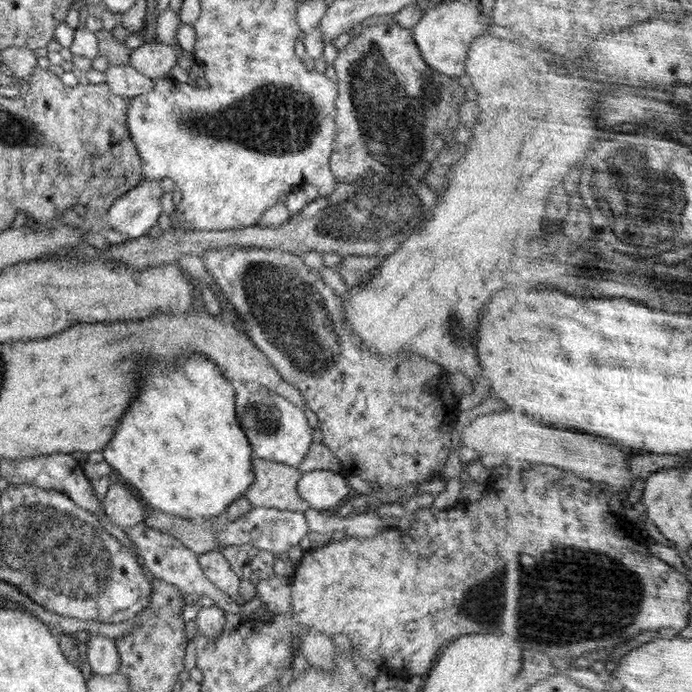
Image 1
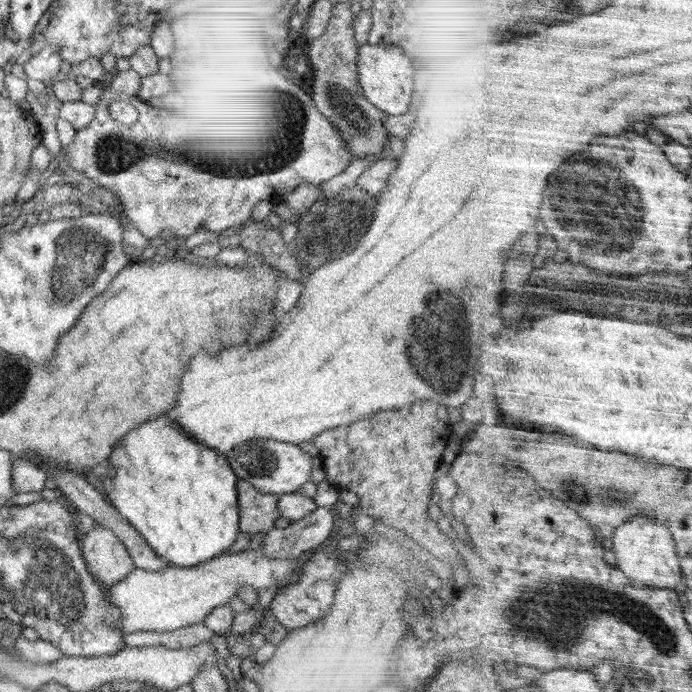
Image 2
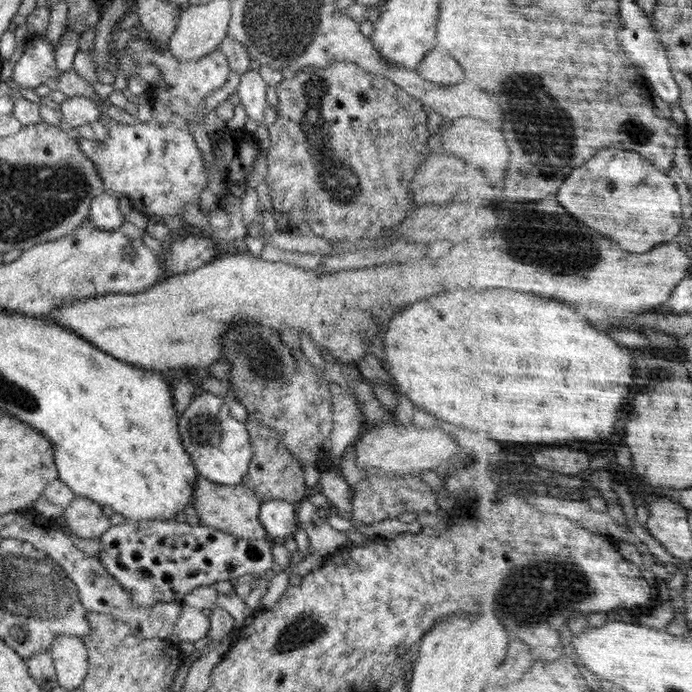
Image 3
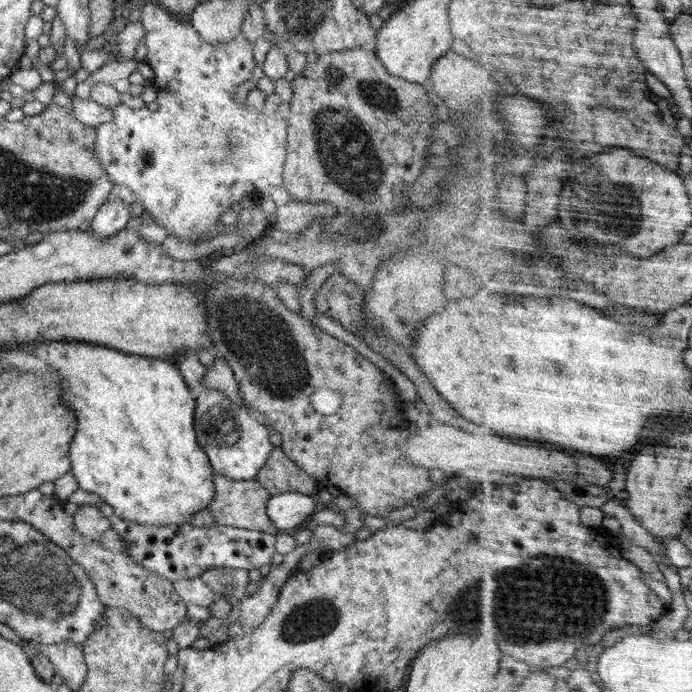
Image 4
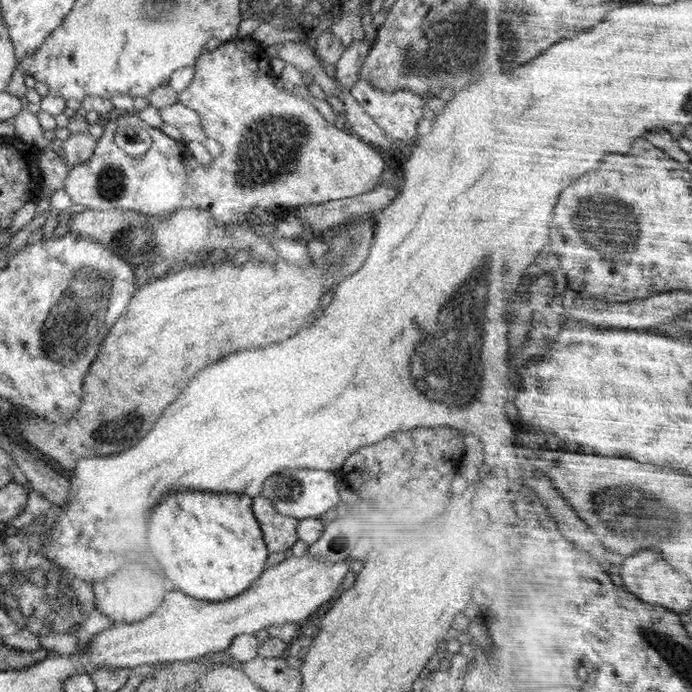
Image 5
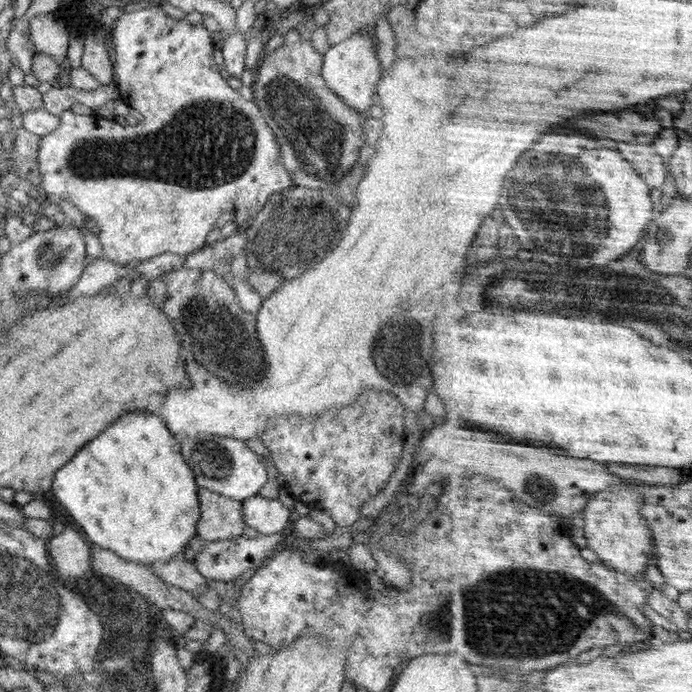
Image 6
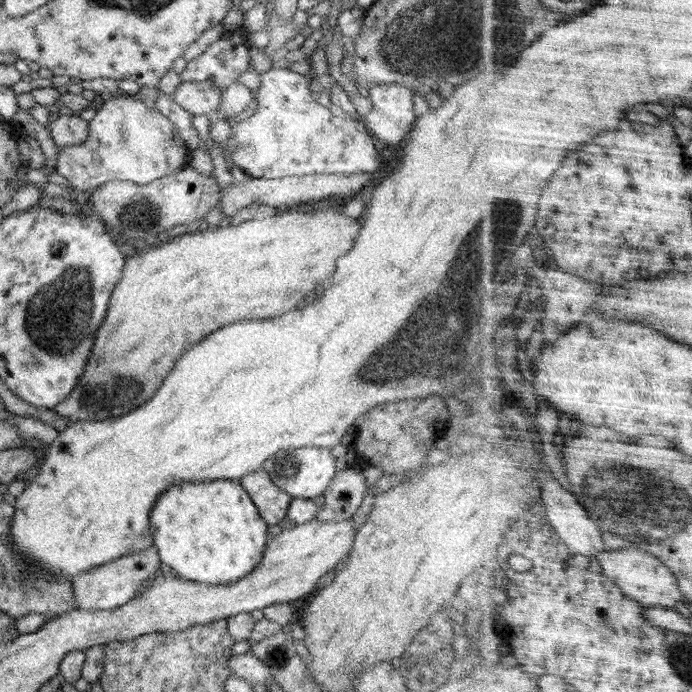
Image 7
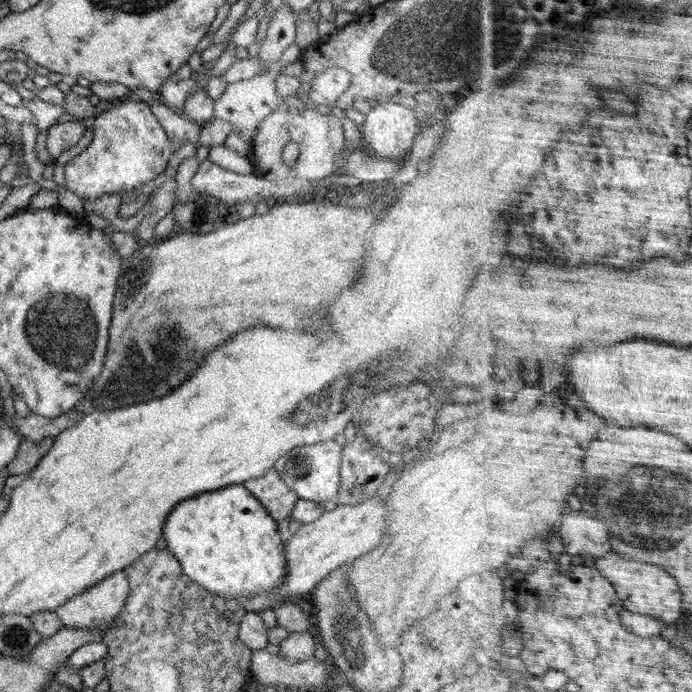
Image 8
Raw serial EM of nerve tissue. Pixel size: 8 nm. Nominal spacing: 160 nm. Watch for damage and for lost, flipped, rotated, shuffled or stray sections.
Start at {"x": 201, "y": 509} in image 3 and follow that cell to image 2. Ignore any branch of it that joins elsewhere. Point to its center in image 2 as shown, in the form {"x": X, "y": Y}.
{"x": 258, "y": 512}

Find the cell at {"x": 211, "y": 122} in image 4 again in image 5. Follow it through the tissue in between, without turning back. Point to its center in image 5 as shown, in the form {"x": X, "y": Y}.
{"x": 279, "y": 152}

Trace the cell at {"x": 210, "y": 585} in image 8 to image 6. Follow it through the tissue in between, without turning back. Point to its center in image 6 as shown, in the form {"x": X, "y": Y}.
{"x": 130, "y": 491}

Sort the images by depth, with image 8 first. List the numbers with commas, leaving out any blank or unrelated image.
8, 7, 5, 2, 6, 1, 4, 3

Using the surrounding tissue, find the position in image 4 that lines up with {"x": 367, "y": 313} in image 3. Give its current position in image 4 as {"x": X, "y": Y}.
{"x": 376, "y": 311}

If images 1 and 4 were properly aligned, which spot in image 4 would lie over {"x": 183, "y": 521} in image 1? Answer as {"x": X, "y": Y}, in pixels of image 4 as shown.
{"x": 157, "y": 545}

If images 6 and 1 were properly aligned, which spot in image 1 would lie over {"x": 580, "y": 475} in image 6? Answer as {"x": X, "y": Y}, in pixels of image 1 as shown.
{"x": 641, "y": 467}

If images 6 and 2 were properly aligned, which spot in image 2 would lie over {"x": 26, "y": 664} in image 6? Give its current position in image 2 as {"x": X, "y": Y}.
{"x": 54, "y": 651}

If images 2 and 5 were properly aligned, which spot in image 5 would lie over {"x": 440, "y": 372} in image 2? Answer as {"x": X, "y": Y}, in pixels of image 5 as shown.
{"x": 452, "y": 392}

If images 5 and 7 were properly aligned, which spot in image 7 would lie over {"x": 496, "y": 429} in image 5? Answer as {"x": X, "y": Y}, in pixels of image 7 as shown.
{"x": 483, "y": 410}

